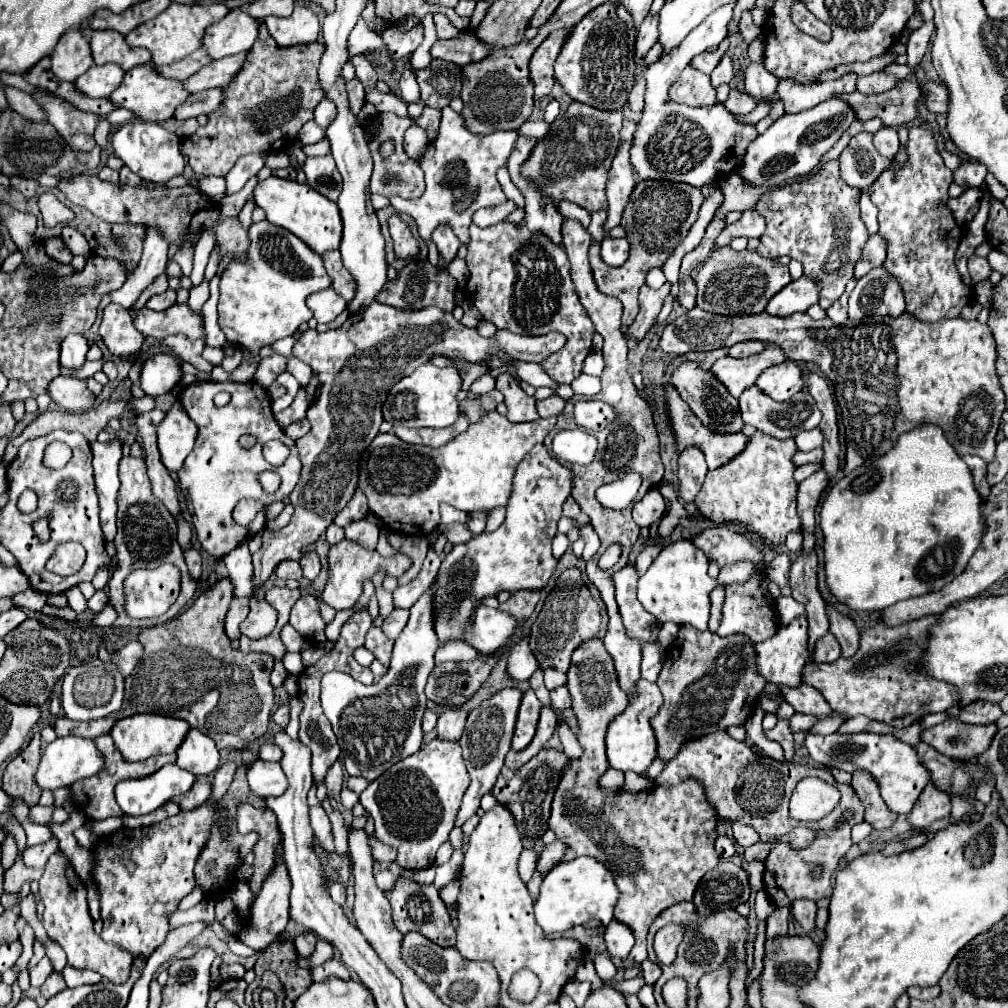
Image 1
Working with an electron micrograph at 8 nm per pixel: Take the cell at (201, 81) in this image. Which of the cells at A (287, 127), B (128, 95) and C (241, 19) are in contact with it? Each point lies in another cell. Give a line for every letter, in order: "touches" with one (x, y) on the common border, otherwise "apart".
A: touches (236, 71)
B: touches (185, 88)
C: touches (228, 55)

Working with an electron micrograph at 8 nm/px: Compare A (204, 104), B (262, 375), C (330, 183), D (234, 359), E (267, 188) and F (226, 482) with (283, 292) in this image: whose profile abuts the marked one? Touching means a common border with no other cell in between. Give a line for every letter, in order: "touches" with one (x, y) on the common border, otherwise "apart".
A: apart
B: touches (256, 369)
C: apart
D: touches (233, 370)
E: touches (294, 234)
F: touches (232, 380)

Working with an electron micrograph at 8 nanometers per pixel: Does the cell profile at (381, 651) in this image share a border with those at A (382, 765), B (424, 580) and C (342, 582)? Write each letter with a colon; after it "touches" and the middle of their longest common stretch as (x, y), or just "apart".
A: touches (391, 653)
B: apart
C: apart

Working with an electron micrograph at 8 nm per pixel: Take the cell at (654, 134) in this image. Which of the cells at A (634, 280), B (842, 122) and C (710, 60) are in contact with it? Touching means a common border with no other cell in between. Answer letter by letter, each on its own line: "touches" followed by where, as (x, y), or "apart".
A: touches (669, 181)
B: touches (745, 152)
C: touches (697, 54)

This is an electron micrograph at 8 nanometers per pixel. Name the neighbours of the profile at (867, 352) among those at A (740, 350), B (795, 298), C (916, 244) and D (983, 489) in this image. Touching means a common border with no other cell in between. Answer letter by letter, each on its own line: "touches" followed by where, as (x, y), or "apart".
A: touches (746, 341)
B: touches (783, 317)
C: touches (929, 322)
D: touches (976, 455)

